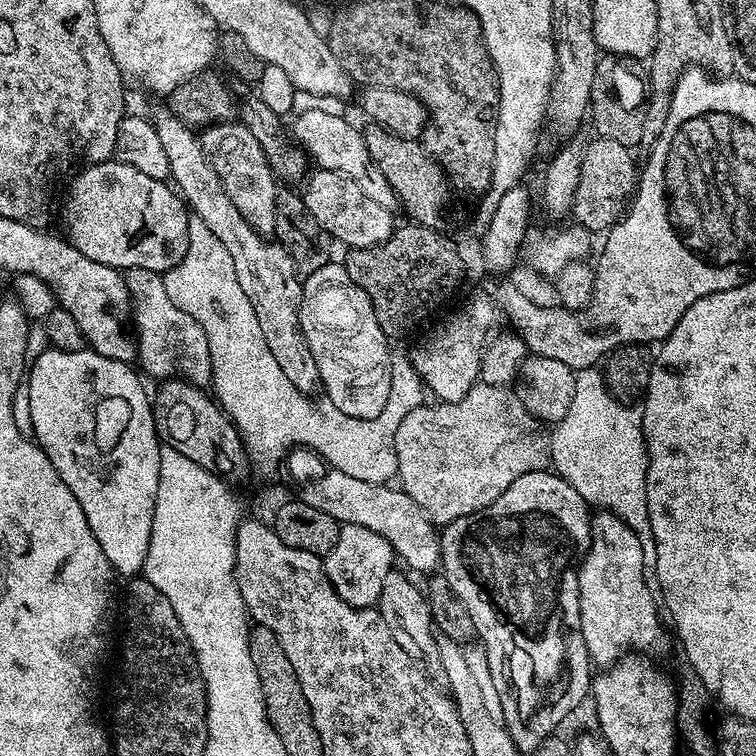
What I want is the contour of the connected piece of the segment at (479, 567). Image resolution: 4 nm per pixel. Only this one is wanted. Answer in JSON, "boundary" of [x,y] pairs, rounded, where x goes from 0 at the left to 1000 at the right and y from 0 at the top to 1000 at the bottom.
{"boundary":[[[721,622],[717,624],[697,624],[690,627],[648,669],[632,675],[627,680],[616,680],[601,690],[586,694],[582,704],[582,745],[585,761],[593,767],[601,786],[610,794],[612,802],[620,808],[627,828],[628,840],[634,851],[643,860],[643,870],[648,881],[648,892],[653,897],[653,907],[661,919],[661,947],[668,963],[684,993],[689,997],[706,997],[712,987],[722,975],[731,972],[735,963],[767,930],[776,927],[786,898],[786,880],[778,870],[775,849],[770,844],[767,832],[767,798],[765,796],[765,747],[776,726],[782,709],[780,668],[771,661],[770,655],[745,635],[735,624]]]}

